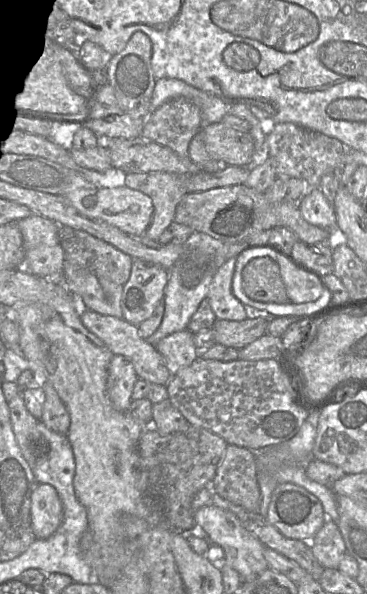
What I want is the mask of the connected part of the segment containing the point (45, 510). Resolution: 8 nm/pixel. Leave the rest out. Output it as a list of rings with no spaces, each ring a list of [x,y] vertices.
[[[39,484],[31,497],[31,528],[37,539],[52,536],[63,520],[63,506],[56,489]]]

